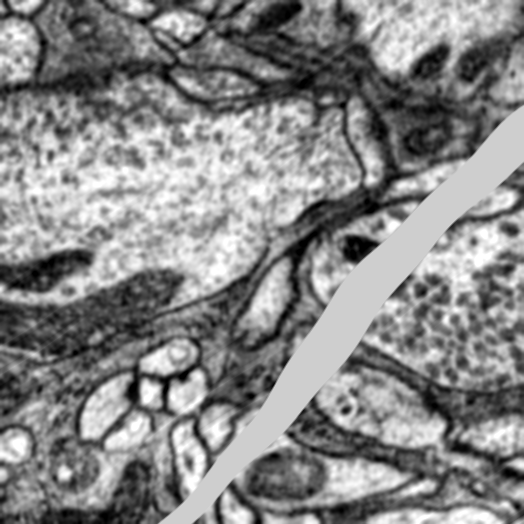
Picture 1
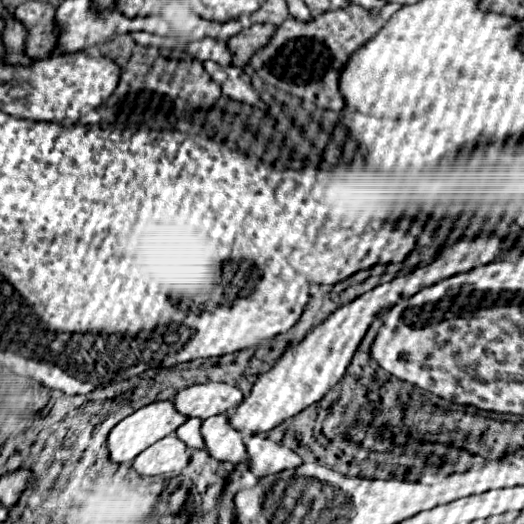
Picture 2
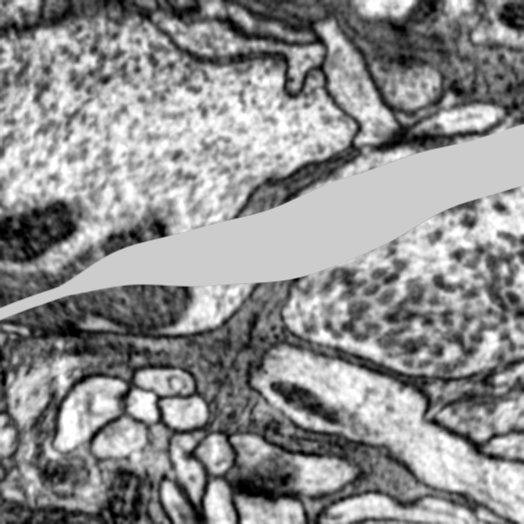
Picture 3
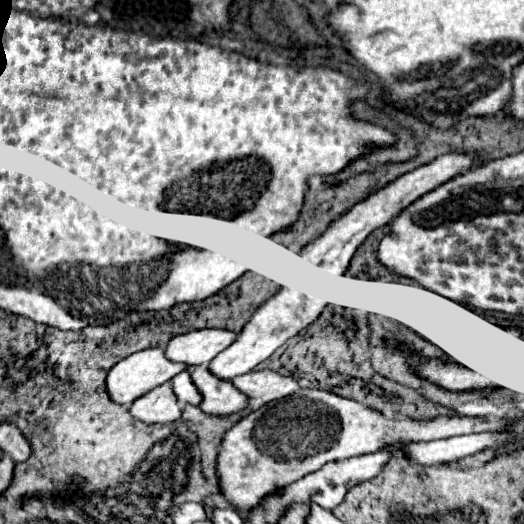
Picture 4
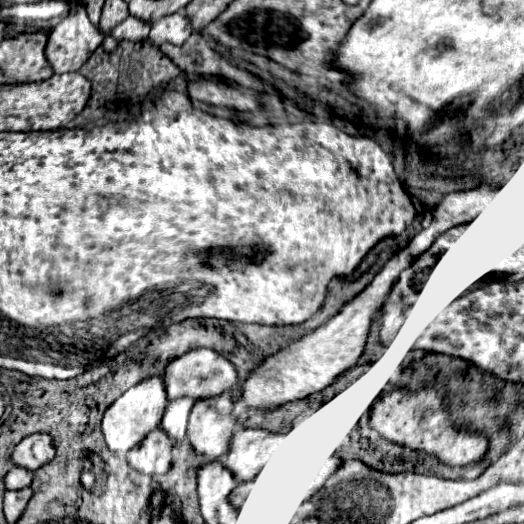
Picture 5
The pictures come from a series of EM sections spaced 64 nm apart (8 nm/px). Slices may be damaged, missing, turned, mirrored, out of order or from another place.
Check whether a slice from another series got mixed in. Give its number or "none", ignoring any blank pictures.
none

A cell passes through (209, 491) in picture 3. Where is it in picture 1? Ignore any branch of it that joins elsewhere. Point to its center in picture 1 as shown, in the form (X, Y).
(238, 520)

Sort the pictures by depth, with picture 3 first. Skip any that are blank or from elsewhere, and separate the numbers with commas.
3, 1, 5, 2, 4

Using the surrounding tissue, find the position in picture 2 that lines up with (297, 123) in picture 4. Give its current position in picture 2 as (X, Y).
(290, 231)

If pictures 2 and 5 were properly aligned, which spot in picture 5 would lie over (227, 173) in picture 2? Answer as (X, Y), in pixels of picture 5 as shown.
(218, 152)

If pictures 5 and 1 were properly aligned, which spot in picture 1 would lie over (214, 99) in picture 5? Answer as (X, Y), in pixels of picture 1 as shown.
(206, 94)

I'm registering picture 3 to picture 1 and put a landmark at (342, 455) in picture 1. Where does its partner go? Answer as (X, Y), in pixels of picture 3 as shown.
(317, 449)

